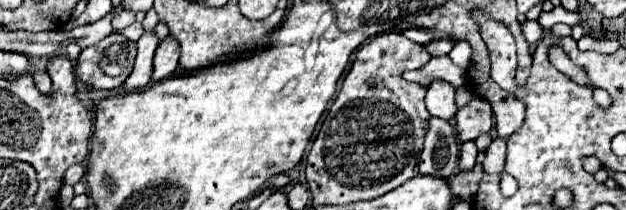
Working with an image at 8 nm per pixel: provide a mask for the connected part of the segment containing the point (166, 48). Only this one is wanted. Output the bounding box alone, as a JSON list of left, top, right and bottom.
[152,37,178,83]

